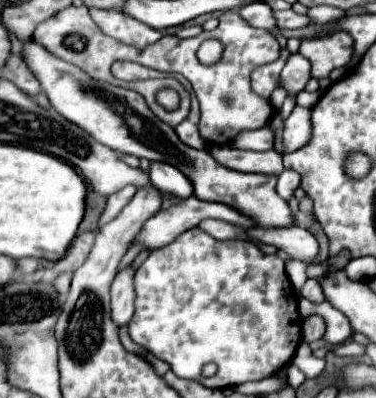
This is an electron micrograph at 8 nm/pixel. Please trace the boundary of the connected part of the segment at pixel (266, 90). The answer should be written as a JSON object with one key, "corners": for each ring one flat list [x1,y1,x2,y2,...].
{"corners":[[282,48,282,54,276,62,268,64,268,66,260,66,252,72,252,90,260,96,270,96,280,82,280,70,284,68,284,62,288,60,290,50]]}

